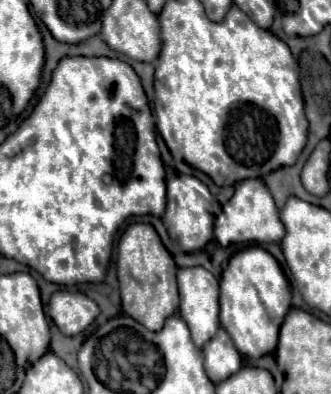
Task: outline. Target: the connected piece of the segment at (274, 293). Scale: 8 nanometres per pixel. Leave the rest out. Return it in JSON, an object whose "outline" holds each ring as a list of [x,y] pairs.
{"outline":[[[252,246],[230,258],[228,268],[222,272],[220,280],[220,322],[222,328],[232,336],[236,348],[240,348],[240,354],[248,358],[262,358],[264,354],[272,354],[278,344],[280,324],[288,310],[290,310],[290,286],[276,258],[270,252],[266,252],[260,246]]]}

